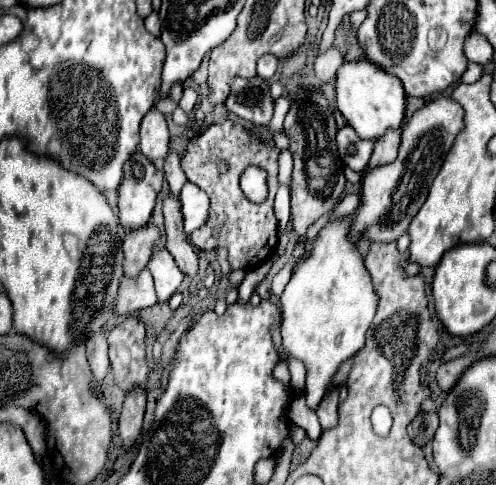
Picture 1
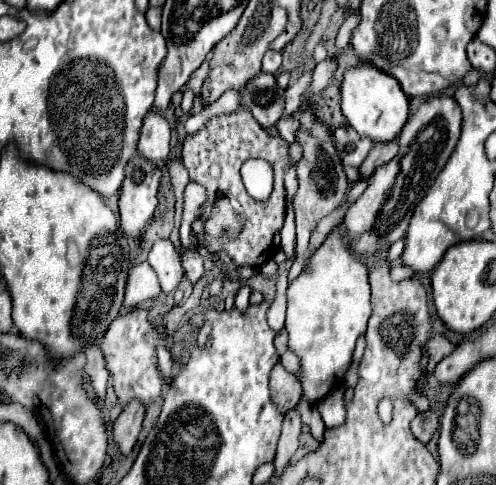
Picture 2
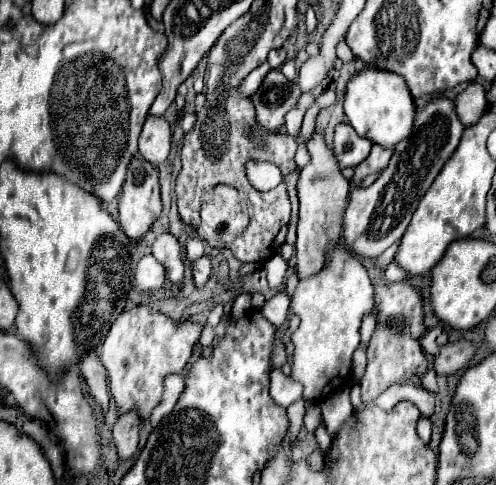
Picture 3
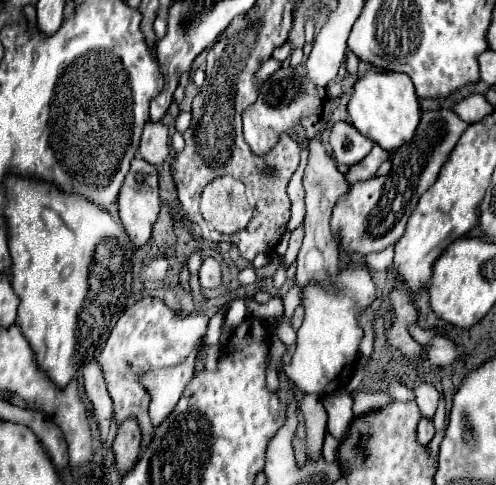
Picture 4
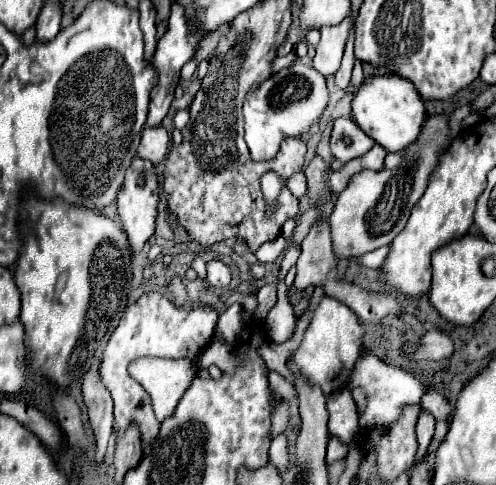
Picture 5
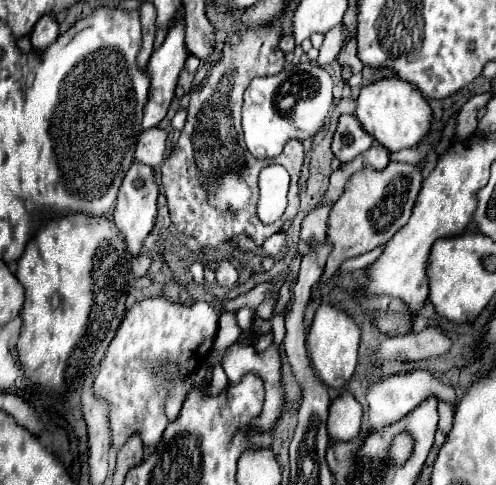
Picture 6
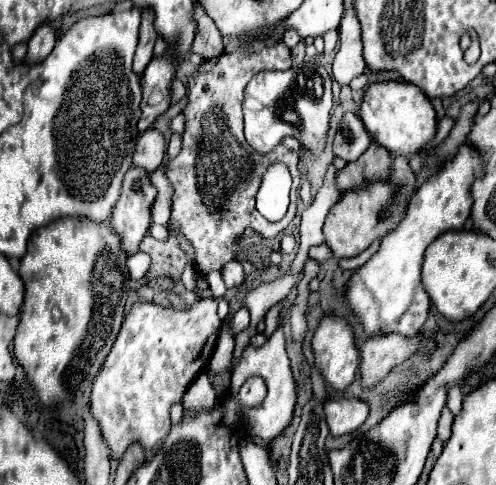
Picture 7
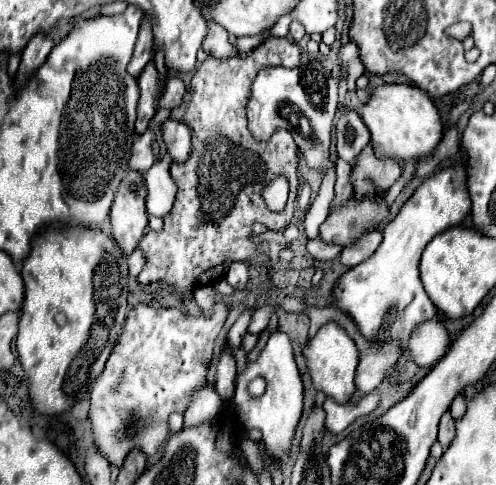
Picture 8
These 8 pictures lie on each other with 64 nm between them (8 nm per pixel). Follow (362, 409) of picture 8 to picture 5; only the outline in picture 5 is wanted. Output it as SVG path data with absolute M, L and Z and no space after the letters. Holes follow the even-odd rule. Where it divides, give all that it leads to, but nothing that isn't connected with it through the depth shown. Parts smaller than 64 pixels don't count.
M344 388L344 390L328 396L326 408L330 414L330 420L328 420L330 434L340 438L344 444L350 444L360 432L358 412L356 412L356 404L352 400L350 390Z

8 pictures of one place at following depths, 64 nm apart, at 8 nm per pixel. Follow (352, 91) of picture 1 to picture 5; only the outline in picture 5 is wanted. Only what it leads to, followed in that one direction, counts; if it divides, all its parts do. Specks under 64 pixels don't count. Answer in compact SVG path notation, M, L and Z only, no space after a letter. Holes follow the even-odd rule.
M388 74L388 76L374 76L360 84L352 100L352 118L358 124L358 128L364 134L368 134L376 144L384 146L386 152L400 152L418 138L420 126L426 118L426 108L414 84L408 78Z

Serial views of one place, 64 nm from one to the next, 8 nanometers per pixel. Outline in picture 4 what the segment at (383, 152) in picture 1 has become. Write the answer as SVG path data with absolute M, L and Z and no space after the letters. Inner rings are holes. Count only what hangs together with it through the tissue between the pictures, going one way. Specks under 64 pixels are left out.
M374 144L372 152L370 152L360 164L354 164L354 166L348 170L348 174L346 174L348 184L356 184L356 182L360 182L360 180L372 178L372 176L376 174L376 170L380 168L380 164L386 162L388 158L390 158L390 154L388 154L386 150L382 150L378 144Z

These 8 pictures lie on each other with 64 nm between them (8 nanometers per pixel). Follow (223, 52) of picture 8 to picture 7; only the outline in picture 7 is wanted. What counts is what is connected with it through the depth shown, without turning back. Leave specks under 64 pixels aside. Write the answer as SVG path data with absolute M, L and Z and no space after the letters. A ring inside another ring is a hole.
M200 2L194 4L194 20L196 20L196 36L190 46L192 54L200 54L204 60L210 60L214 56L222 54L222 34L212 24L212 18L206 16Z

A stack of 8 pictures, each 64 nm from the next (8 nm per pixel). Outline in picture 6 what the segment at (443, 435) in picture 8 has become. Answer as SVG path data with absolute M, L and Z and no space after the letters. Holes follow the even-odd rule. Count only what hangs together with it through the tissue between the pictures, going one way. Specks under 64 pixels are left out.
M440 400L440 402L438 402L438 416L440 416L440 430L442 430L444 434L448 434L450 428L452 428L454 406L448 404L448 402L444 402L444 400Z

